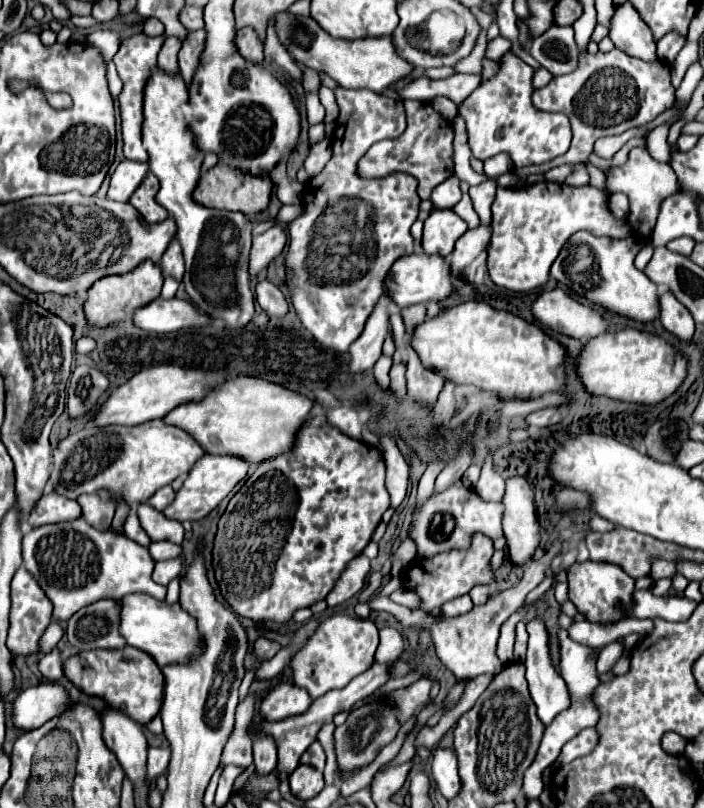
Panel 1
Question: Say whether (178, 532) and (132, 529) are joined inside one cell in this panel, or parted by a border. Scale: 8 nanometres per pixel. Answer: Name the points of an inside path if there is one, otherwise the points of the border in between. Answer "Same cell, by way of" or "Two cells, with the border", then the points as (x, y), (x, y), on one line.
Two cells, with the border (135, 511), (138, 515), (139, 521), (141, 522), (142, 528), (146, 531), (146, 534), (148, 534), (148, 536), (151, 538), (151, 542)

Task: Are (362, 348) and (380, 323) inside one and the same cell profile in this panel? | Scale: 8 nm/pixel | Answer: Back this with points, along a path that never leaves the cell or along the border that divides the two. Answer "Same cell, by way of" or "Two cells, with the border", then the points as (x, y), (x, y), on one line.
Same cell, by way of (371, 336)

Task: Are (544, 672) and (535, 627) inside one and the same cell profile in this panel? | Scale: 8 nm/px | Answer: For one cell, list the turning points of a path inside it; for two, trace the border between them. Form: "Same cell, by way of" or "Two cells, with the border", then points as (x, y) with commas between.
Same cell, by way of (542, 650)

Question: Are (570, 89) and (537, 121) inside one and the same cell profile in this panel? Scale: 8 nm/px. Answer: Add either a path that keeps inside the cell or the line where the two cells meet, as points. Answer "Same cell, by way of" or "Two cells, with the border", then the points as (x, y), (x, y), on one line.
Two cells, with the border (515, 169), (549, 162), (565, 154), (572, 141), (570, 119), (562, 113), (549, 113), (538, 110), (532, 100), (532, 94), (535, 89)

